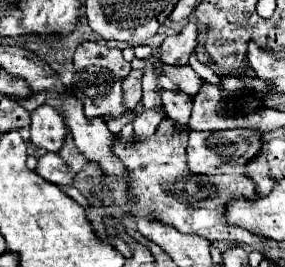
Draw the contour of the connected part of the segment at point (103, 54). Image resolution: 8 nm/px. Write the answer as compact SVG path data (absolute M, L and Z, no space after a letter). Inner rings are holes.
M84 41L78 45L74 53L74 67L80 71L88 65L106 67L110 71L116 71L122 79L130 73L130 63L122 57L122 51L118 47L106 47L96 41Z

